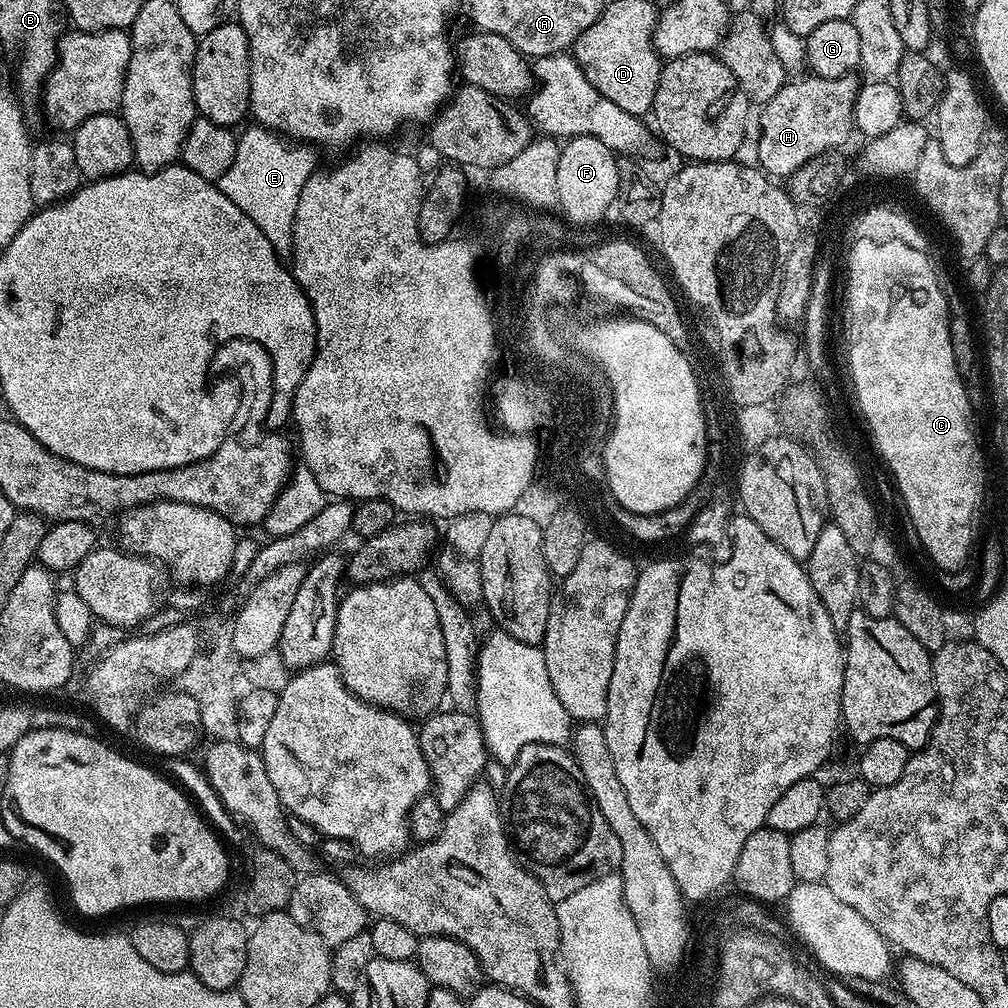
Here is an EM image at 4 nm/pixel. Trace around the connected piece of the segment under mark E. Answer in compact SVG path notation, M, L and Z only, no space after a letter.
M251 126L239 133L234 162L230 170L222 174L218 186L262 234L266 234L270 246L274 246L276 255L281 258L291 257L292 235L294 234L294 210L298 210L298 194L302 186L317 171L315 147L304 142L285 138L278 132L263 126Z

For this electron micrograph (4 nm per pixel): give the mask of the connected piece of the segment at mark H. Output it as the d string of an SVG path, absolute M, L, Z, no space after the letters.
M808 74L805 75L803 78L796 78L793 79L791 82L785 82L782 86L782 90L778 90L778 94L774 94L774 98L770 98L770 102L766 105L763 105L763 107L759 109L760 137L756 136L754 140L756 143L755 163L759 165L759 167L763 169L763 171L767 173L769 177L780 178L776 176L781 176L781 178L787 178L792 175L792 172L794 170L798 170L803 164L805 164L806 162L810 162L810 158L814 158L815 156L817 156L818 154L822 154L823 152L830 152L839 149L841 147L840 143L842 143L848 135L853 135L854 132L852 104L854 101L856 101L856 96L860 92L861 85L861 81L859 79L855 80L856 78L857 77L852 74L843 76L842 78L822 78L821 76L817 76L815 74Z

